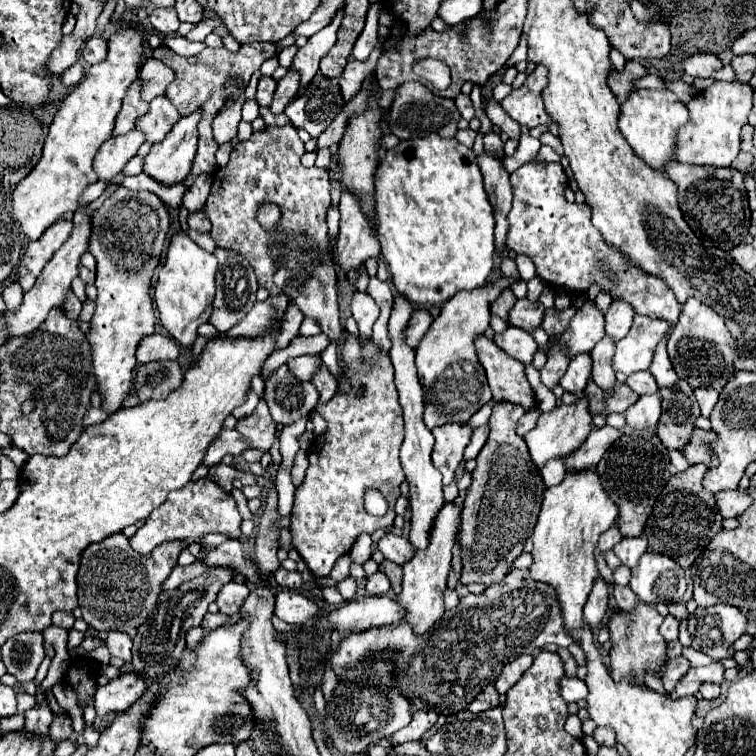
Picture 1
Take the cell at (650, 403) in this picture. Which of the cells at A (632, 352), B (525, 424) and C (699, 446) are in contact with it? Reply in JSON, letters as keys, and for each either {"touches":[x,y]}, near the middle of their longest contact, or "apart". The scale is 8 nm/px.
{"A":"apart","B":"apart","C":"apart"}

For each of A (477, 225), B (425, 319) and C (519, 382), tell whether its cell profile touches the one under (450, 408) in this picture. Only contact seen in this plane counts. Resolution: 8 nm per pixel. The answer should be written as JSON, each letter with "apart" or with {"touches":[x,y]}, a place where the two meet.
{"A":{"touches":[466,290]},"B":{"touches":[425,333]},"C":{"touches":[482,366]}}

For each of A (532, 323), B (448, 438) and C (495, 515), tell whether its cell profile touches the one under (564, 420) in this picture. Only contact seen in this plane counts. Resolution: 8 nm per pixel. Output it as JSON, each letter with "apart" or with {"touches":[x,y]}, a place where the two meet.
{"A":"apart","B":"apart","C":{"touches":[529,454]}}

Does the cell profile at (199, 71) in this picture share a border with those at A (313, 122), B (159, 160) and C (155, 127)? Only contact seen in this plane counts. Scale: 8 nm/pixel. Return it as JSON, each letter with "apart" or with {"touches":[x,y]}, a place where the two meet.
{"A":"apart","B":{"touches":[197,140]},"C":{"touches":[173,104]}}

